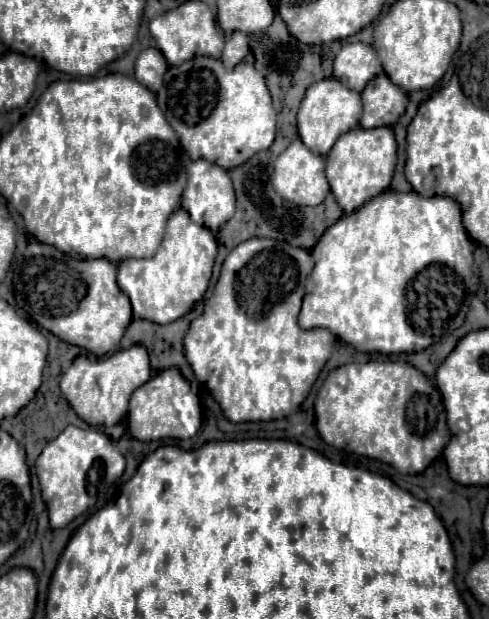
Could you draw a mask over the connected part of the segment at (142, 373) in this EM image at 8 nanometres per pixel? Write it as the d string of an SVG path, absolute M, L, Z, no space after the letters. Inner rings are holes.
M132 346L126 350L118 350L106 356L94 354L80 354L74 358L70 368L62 374L60 390L64 398L70 402L74 412L88 422L90 426L114 426L118 424L128 412L128 398L136 388L148 382L152 370L148 352L144 346Z

